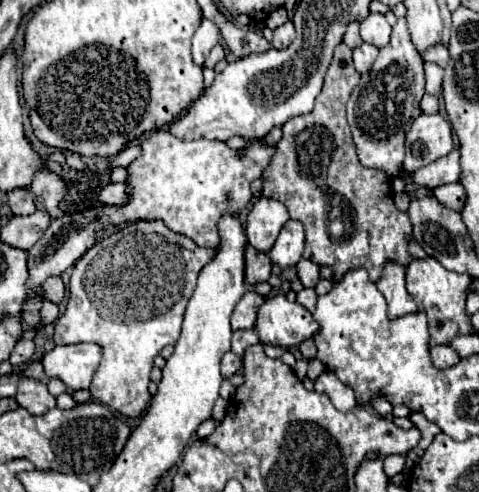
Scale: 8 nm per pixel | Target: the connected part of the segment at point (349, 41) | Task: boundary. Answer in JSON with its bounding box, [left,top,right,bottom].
[344,22,362,48]

